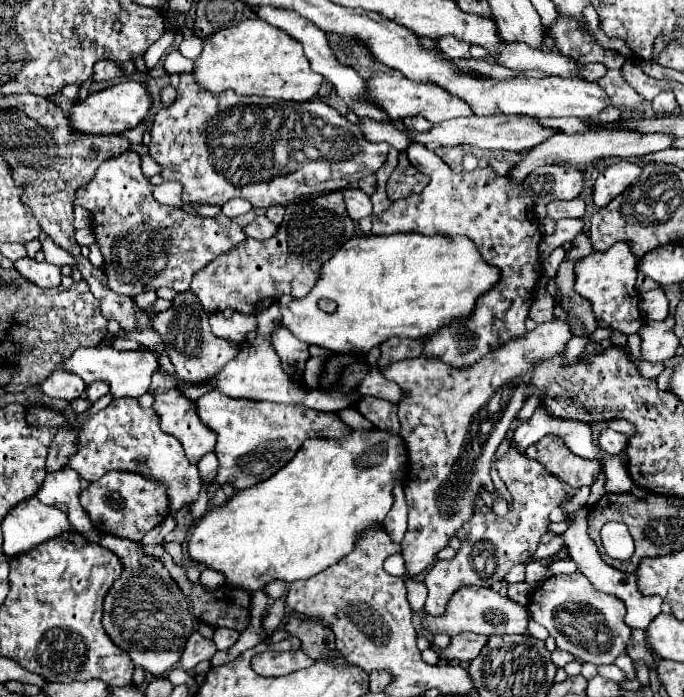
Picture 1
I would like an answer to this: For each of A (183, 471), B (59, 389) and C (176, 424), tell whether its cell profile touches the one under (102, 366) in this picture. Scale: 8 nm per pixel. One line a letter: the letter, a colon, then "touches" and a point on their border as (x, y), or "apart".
A: touches (126, 396)
B: touches (74, 373)
C: touches (151, 378)

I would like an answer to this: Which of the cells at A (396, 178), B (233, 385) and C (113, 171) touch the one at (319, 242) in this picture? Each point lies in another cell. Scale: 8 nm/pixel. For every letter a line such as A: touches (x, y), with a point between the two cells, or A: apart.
A: apart
B: touches (266, 308)
C: touches (214, 259)

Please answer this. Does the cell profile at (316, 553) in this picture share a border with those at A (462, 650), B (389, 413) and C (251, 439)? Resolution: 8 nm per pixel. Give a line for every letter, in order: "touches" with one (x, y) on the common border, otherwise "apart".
A: apart
B: touches (387, 429)
C: touches (293, 457)

